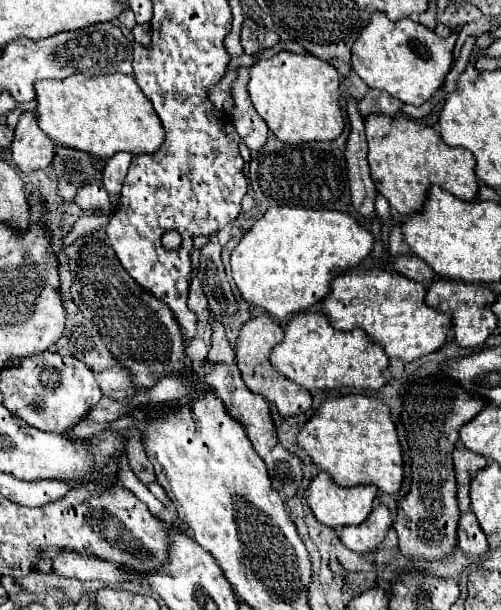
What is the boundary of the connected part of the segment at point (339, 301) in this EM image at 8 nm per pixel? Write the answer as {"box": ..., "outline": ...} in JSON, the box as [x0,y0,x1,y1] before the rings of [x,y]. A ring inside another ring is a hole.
{"box":[323,270,451,362],"outline":[[[351,270],[335,278],[331,292],[323,300],[323,314],[333,328],[365,330],[375,342],[385,346],[389,358],[413,362],[429,352],[439,350],[447,342],[451,330],[451,314],[439,312],[425,304],[425,286],[397,272],[387,270]]]}

